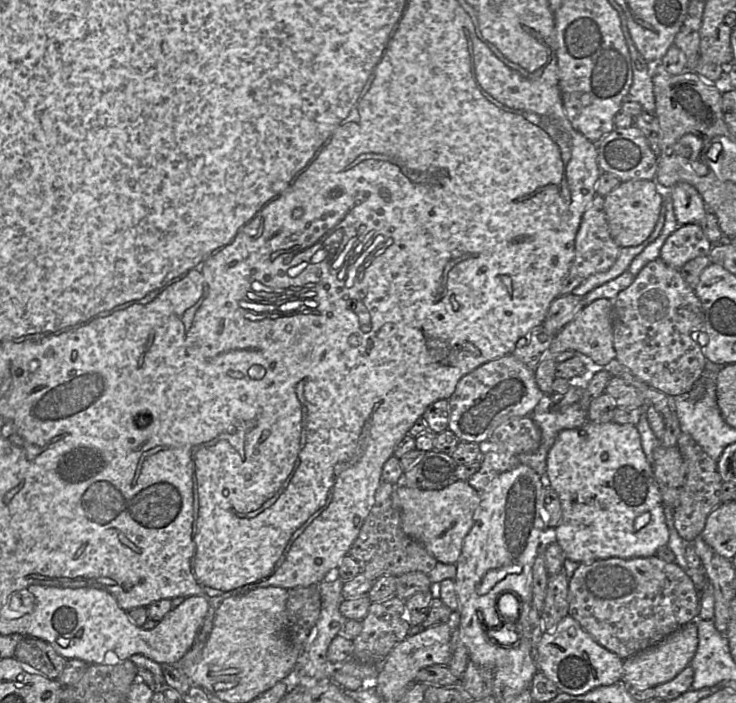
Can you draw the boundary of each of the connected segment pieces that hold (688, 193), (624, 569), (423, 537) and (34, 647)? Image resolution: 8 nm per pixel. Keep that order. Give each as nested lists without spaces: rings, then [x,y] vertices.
[[[680,182],[670,188],[670,196],[674,215],[679,226],[686,224],[699,224],[708,209],[697,192],[688,183]]]
[[[656,555],[651,557],[641,557],[632,559],[621,559],[613,557],[604,560],[598,560],[591,564],[579,564],[578,568],[575,570],[573,576],[569,580],[568,603],[568,615],[571,616],[574,620],[576,620],[580,624],[580,626],[587,633],[589,633],[598,644],[600,644],[607,650],[615,653],[623,660],[649,647],[656,645],[683,625],[692,621],[696,621],[696,619],[699,617],[701,608],[700,592],[697,590],[693,581],[686,574],[686,572],[676,563],[665,562],[662,559],[658,558]]]
[[[457,480],[441,490],[421,490],[396,485],[398,507],[403,531],[420,542],[436,560],[444,564],[456,564],[465,537],[474,524],[474,514],[481,498],[480,493],[467,481]]]
[[[24,637],[18,643],[14,657],[28,664],[27,670],[41,673],[49,679],[58,679],[67,662],[49,643],[34,637]]]

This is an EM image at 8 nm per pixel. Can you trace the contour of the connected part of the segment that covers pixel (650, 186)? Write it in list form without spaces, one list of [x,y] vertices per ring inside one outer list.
[[[629,180],[604,196],[604,211],[610,235],[620,247],[637,246],[653,232],[662,210],[663,190],[655,180]]]

